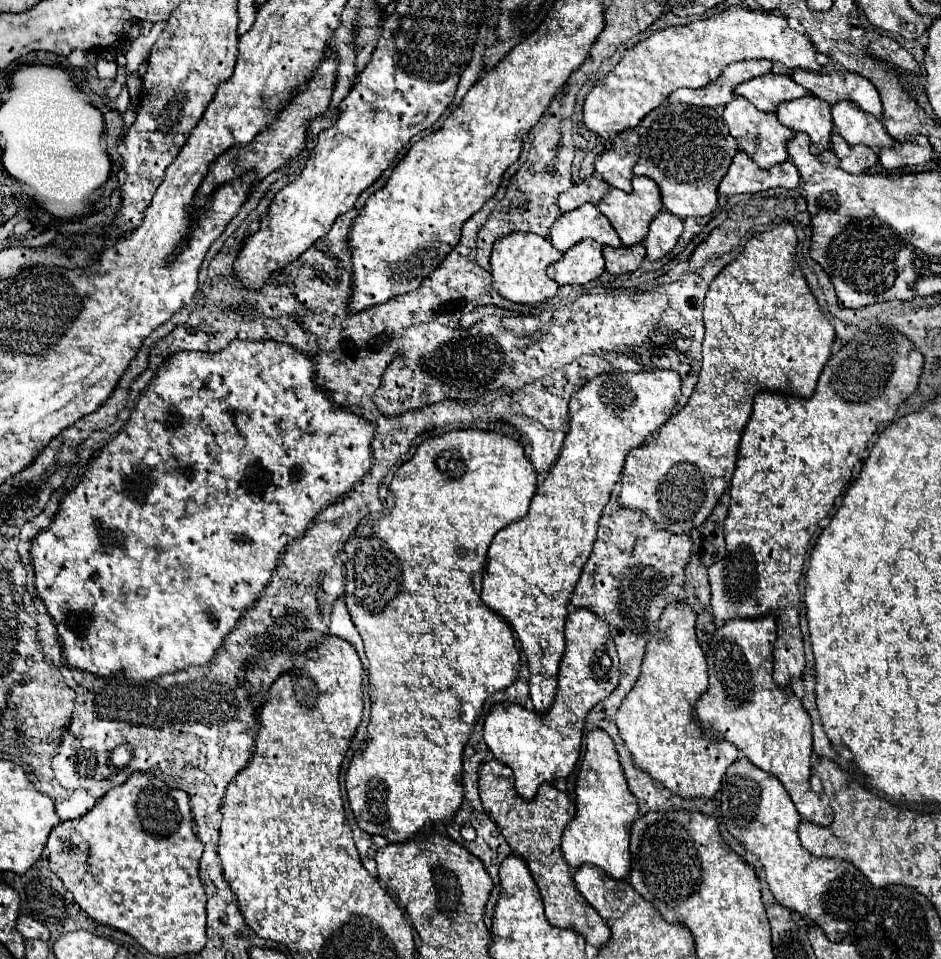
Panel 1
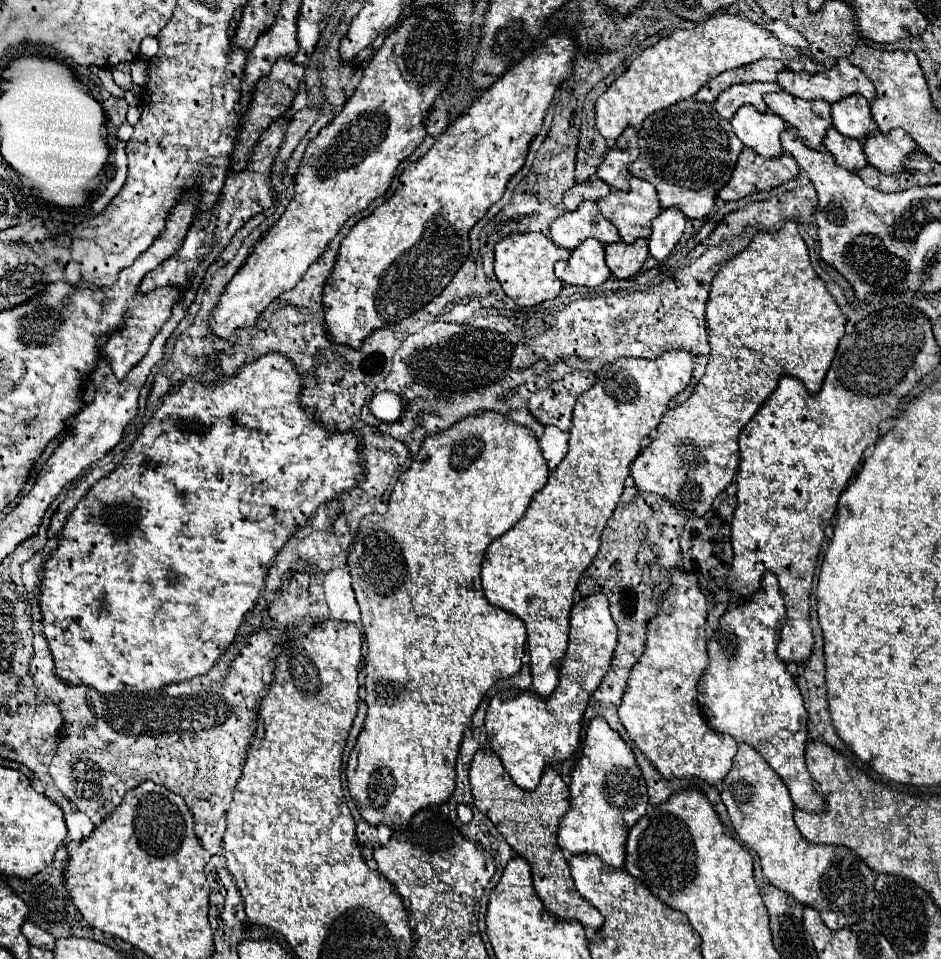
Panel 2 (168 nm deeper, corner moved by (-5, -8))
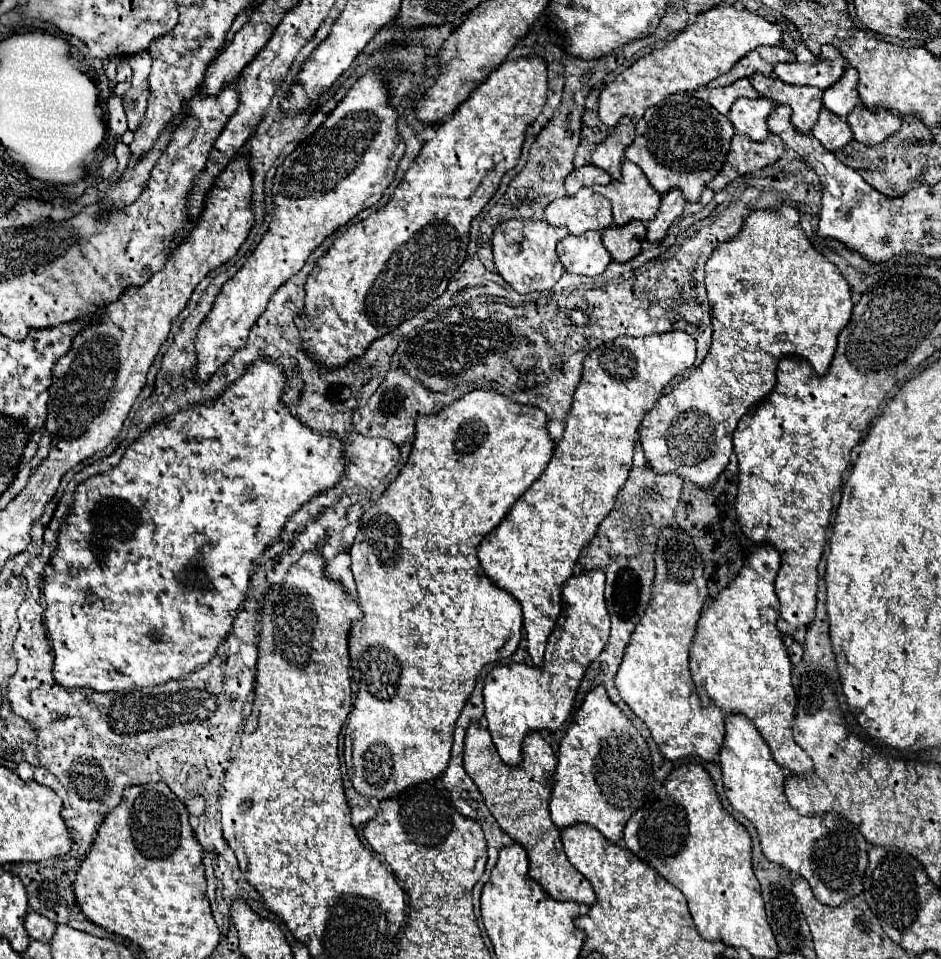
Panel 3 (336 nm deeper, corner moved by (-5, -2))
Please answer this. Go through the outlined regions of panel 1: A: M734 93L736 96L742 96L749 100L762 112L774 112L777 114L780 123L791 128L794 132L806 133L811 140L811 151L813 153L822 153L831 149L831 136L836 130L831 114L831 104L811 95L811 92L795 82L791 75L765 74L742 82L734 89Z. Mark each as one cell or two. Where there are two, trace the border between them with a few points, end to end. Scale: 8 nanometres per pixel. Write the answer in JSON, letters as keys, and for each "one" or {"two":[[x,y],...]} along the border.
{"A":{"two":[[810,95],[784,101],[777,106],[775,112]]}}

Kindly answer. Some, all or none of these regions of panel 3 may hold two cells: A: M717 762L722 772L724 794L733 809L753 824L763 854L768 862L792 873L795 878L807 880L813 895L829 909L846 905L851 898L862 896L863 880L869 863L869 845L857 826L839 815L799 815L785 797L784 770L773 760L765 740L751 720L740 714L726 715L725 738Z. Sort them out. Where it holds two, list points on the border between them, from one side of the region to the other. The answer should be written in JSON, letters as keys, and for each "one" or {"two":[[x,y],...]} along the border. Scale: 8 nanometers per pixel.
{"A":"one"}

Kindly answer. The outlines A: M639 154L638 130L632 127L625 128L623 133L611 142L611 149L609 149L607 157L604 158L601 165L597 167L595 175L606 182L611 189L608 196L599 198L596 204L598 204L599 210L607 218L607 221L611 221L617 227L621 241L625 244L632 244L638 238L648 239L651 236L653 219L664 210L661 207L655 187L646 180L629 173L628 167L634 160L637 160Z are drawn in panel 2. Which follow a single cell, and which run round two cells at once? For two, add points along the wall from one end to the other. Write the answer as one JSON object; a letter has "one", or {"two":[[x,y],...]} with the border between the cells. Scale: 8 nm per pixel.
{"A":{"two":[[632,176],[629,179],[629,187],[626,190],[611,190]]}}

